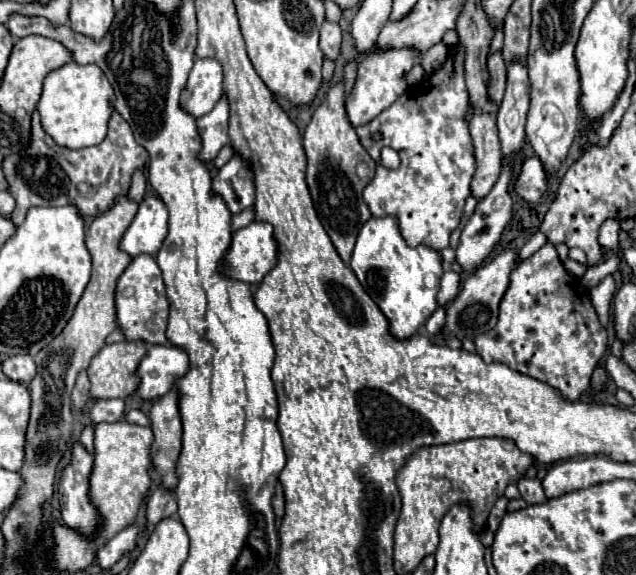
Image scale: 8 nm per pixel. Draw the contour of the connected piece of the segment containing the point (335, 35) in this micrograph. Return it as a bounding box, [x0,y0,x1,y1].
[321,20,341,60]

